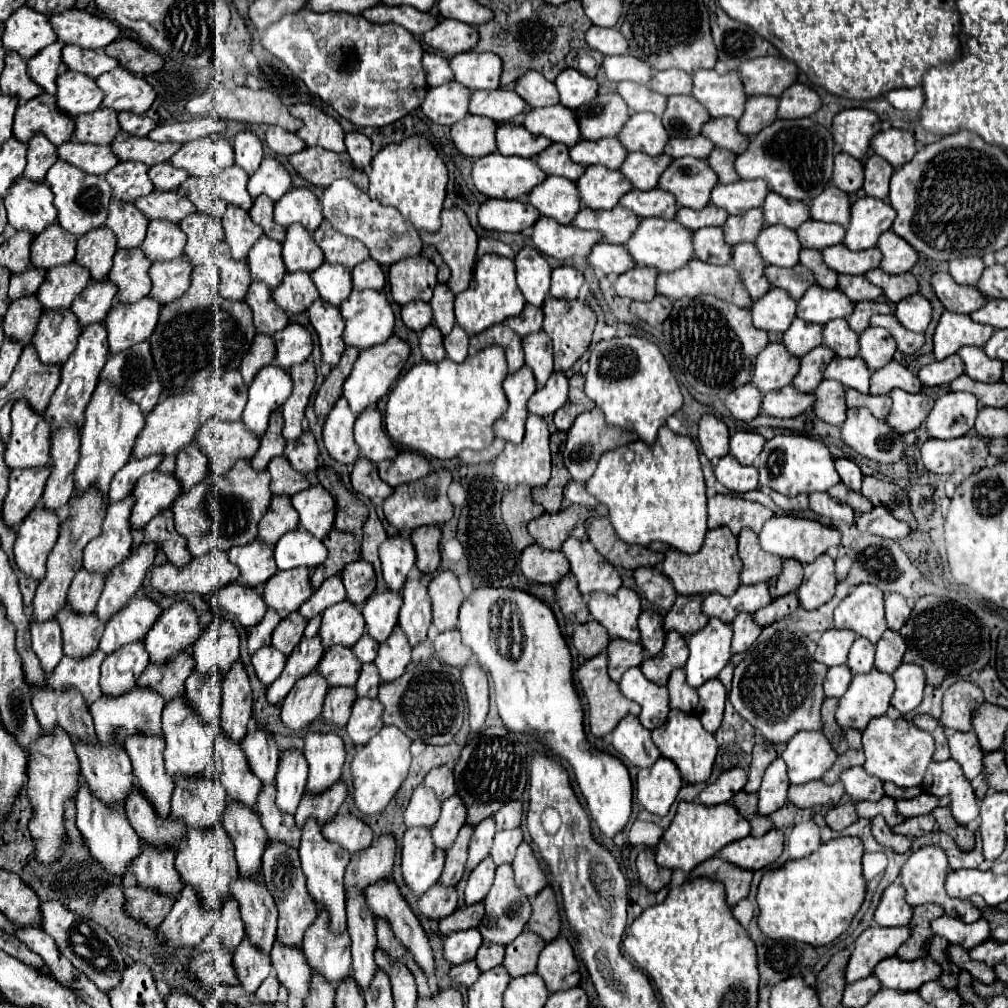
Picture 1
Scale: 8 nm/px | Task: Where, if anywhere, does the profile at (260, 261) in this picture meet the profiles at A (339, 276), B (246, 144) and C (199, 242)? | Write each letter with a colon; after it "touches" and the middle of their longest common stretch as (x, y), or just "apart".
A: apart
B: apart
C: apart

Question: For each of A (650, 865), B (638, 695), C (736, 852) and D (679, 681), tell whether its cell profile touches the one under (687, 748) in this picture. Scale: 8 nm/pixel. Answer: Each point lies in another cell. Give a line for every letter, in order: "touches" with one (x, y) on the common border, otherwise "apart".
A: apart
B: touches (664, 722)
C: apart
D: touches (682, 710)

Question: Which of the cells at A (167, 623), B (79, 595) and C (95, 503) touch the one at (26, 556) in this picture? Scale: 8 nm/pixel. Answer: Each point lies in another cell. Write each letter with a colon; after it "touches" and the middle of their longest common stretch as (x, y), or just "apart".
A: apart
B: apart
C: touches (47, 558)

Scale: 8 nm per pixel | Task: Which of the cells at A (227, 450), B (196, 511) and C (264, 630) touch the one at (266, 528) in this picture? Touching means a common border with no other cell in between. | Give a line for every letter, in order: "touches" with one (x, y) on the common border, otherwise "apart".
A: apart
B: touches (263, 516)
C: apart

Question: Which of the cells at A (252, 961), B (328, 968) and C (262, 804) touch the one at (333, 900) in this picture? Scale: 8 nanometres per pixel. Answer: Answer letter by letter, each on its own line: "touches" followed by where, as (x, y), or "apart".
A: apart
B: touches (330, 921)
C: touches (300, 837)

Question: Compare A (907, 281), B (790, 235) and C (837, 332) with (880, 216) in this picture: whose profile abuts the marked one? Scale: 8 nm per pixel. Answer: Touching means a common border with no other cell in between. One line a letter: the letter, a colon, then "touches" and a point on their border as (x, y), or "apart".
A: apart
B: apart
C: apart

